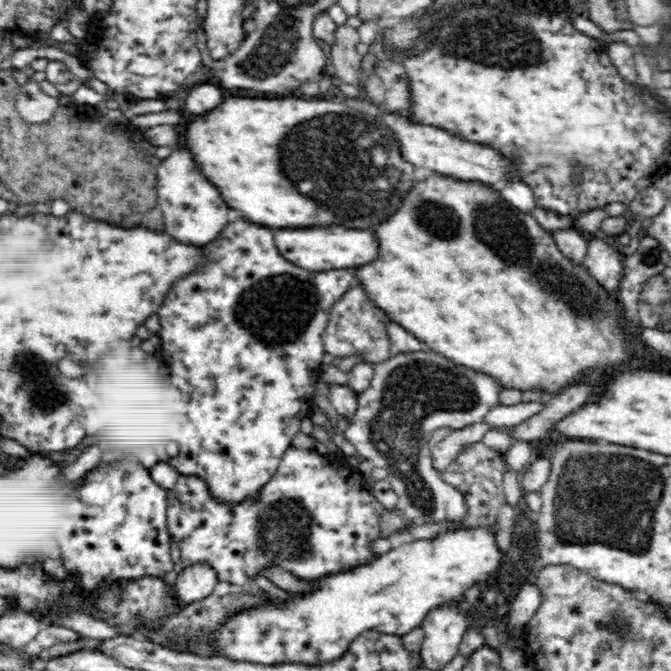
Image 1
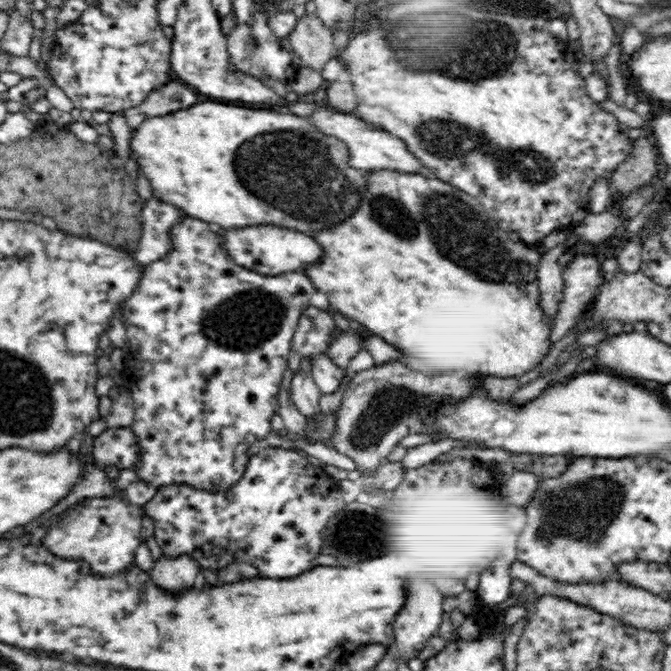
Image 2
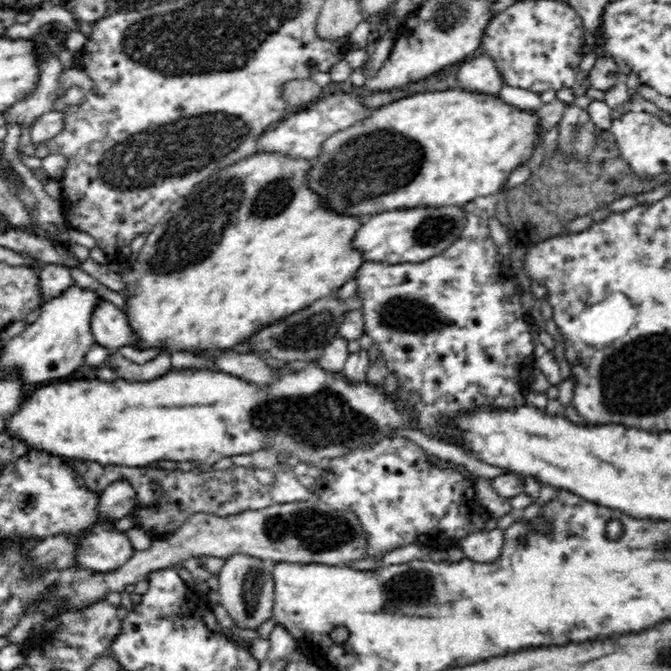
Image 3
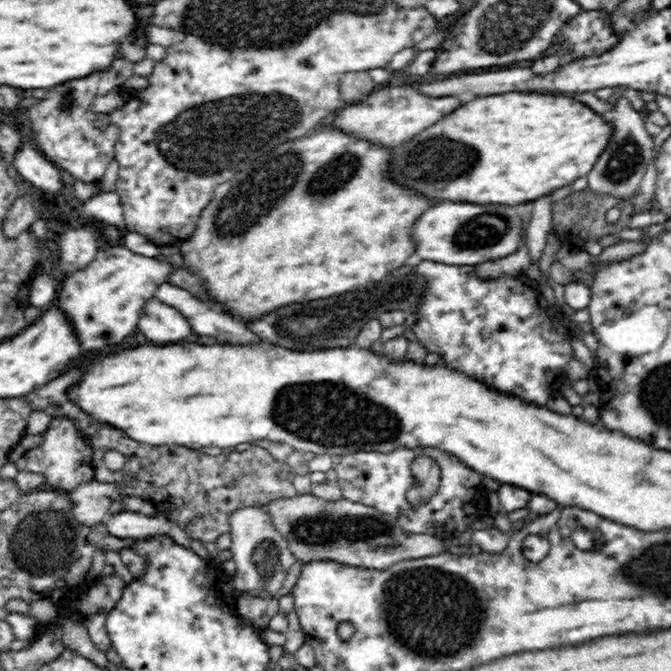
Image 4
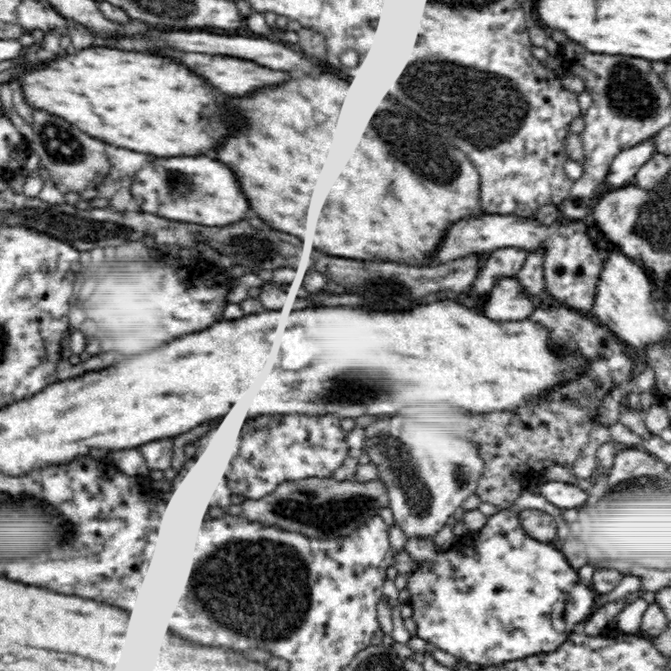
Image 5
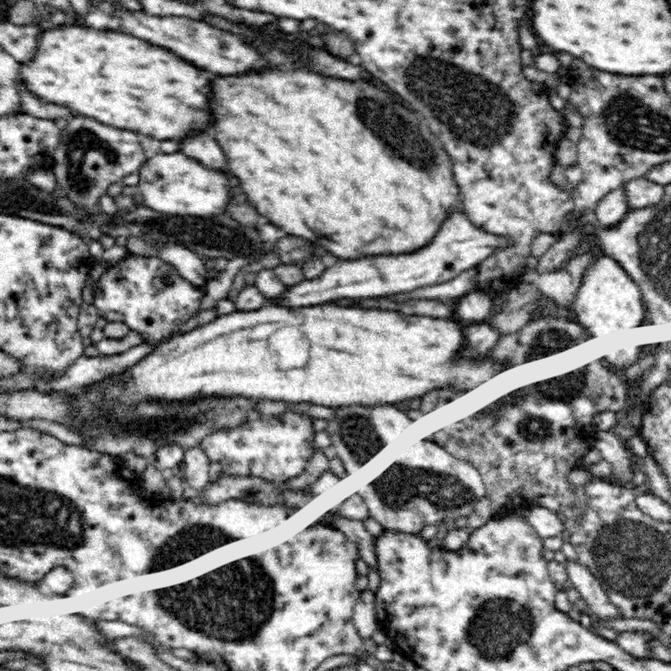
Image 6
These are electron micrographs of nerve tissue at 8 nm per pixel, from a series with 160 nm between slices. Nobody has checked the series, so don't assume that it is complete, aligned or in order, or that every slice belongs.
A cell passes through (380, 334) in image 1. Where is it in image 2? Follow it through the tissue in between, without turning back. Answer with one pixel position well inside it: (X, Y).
(314, 334)

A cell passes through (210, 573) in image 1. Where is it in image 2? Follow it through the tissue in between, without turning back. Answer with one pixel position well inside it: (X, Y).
(173, 574)

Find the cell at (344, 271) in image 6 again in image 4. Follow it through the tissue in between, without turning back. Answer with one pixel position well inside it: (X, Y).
(103, 301)

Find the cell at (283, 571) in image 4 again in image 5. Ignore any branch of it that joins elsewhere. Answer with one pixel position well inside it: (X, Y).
(429, 474)

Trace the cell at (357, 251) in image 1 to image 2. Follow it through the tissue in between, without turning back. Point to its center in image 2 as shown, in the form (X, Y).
(269, 251)

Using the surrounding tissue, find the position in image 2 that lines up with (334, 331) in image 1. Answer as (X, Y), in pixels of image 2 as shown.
(308, 347)

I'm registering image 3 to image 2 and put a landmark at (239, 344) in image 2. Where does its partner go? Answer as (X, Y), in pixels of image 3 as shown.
(410, 343)

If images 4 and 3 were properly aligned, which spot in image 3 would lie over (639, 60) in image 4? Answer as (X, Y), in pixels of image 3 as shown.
(588, 39)

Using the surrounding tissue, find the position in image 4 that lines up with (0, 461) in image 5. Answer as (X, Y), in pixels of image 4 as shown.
(664, 502)

